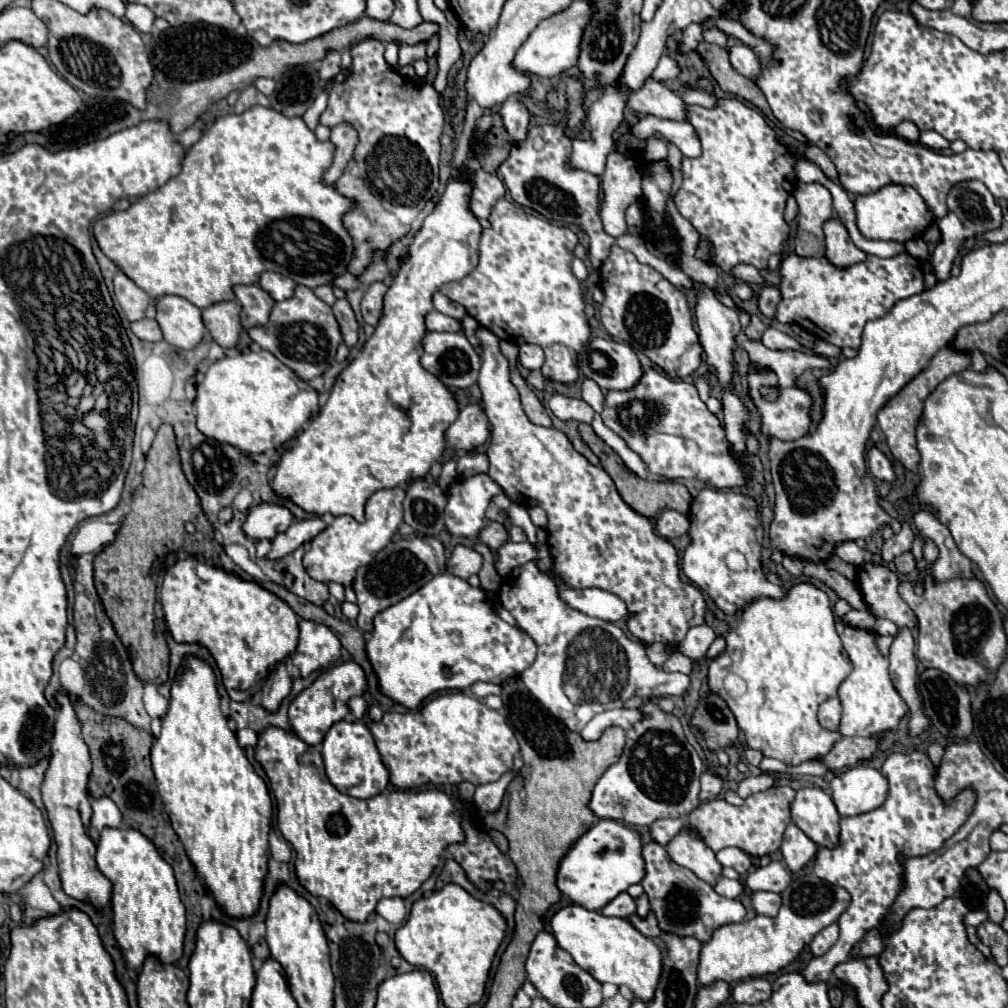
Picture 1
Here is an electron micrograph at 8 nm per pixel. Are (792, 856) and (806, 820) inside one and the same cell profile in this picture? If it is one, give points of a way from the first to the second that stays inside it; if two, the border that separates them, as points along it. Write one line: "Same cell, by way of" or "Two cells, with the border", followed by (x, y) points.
Two cells, with the border (792, 823), (795, 824), (797, 828), (800, 828), (811, 840), (813, 840), (813, 842), (815, 842), (815, 844), (817, 844), (818, 847)

